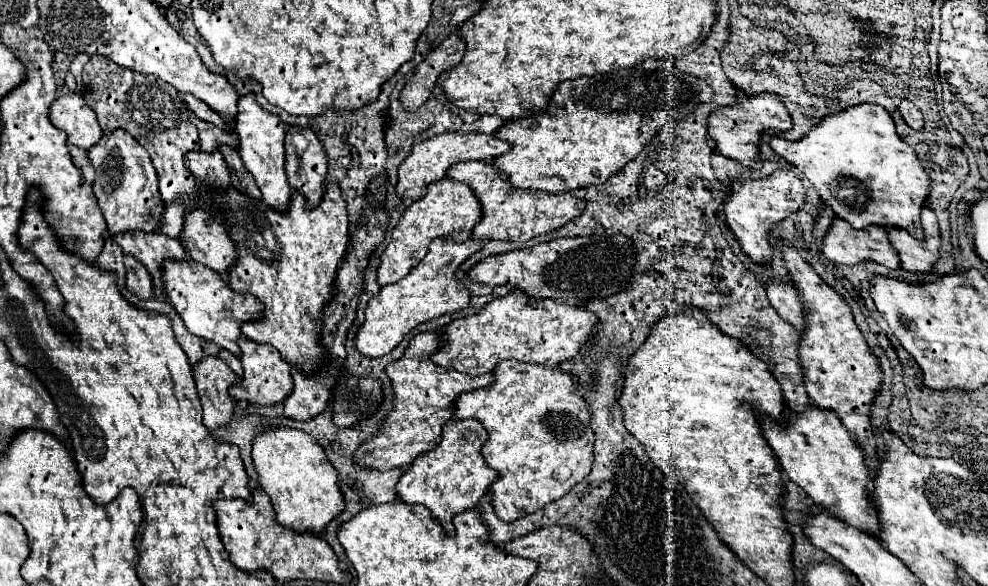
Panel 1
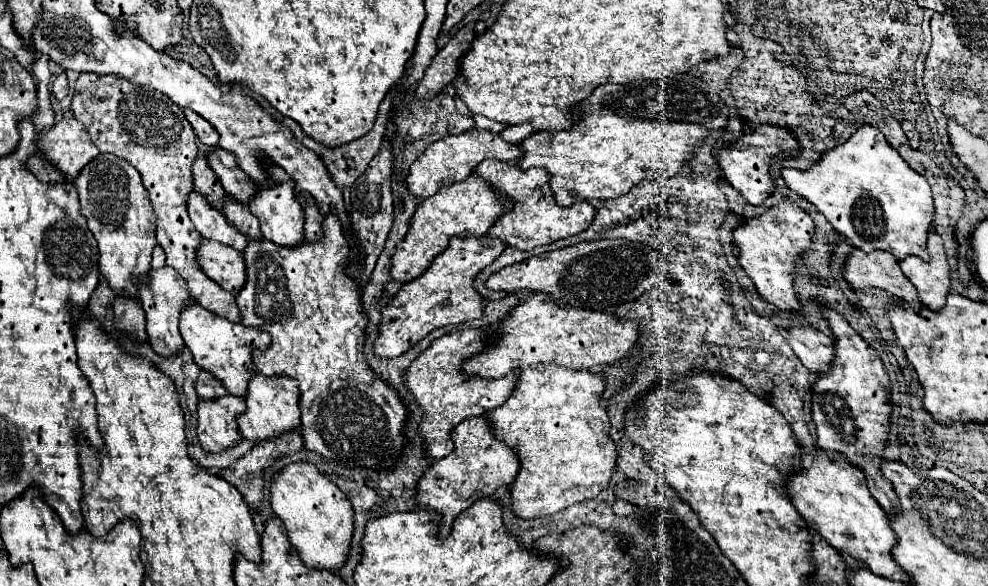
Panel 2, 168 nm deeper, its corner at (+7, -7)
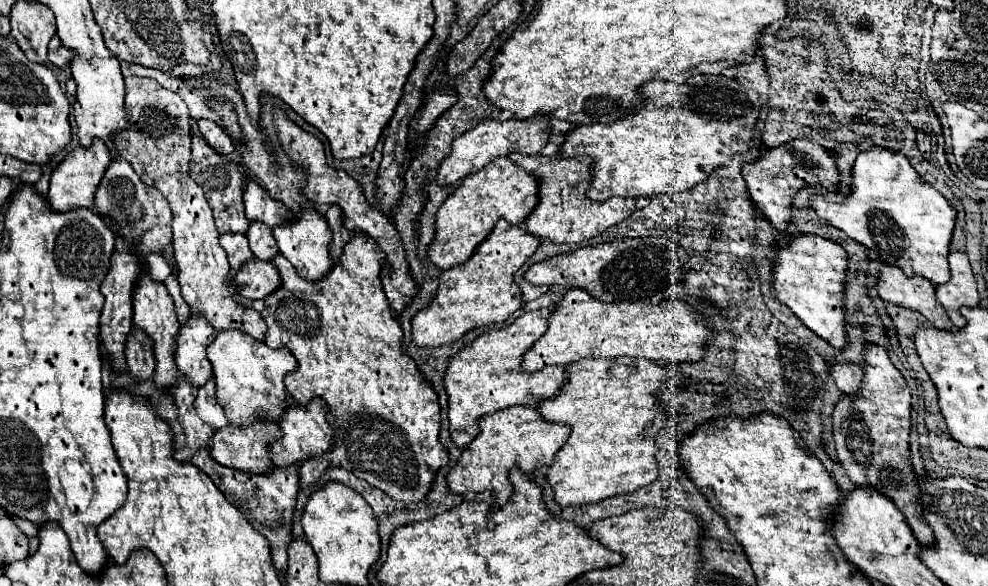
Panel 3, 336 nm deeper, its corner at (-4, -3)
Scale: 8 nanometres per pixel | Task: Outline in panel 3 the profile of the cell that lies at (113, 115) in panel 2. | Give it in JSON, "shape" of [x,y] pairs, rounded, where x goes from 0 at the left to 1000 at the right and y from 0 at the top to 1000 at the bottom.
{"shape":[[[127,131],[129,166],[127,189],[131,193],[133,217],[116,230],[116,251],[124,271],[129,271],[149,316],[159,319],[175,360],[175,422],[177,445],[181,452],[181,486],[183,503],[193,531],[203,531],[207,544],[218,558],[218,565],[242,561],[260,582],[268,582],[268,548],[258,527],[244,527],[230,486],[228,473],[232,466],[232,449],[228,425],[222,418],[222,398],[216,377],[214,353],[207,340],[203,319],[191,302],[189,285],[193,271],[193,224],[191,224],[191,186],[187,172],[163,148],[155,135]]]}

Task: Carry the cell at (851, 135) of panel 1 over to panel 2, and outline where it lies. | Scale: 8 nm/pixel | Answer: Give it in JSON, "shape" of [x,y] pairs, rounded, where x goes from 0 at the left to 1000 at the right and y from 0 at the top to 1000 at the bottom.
{"shape":[[[870,213],[868,224],[852,247],[846,247],[830,265],[818,288],[800,288],[791,285],[791,302],[796,316],[826,350],[826,357],[842,381],[842,387],[856,404],[856,411],[877,432],[895,425],[903,432],[909,445],[917,435],[929,435],[939,445],[937,428],[937,398],[943,384],[945,350],[941,312],[929,299],[911,261],[897,241],[895,227],[883,213]]]}

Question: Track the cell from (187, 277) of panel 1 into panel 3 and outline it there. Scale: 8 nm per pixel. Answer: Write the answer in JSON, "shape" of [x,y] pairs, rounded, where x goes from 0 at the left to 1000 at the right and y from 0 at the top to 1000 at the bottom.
{"shape":[[[222,565],[218,582],[210,596],[210,609],[216,623],[220,684],[228,698],[234,725],[252,729],[260,715],[276,722],[284,715],[284,708],[293,695],[286,647],[288,640],[293,640],[293,633],[301,630],[301,616],[293,599],[288,599],[288,592],[278,599],[244,565]]]}

